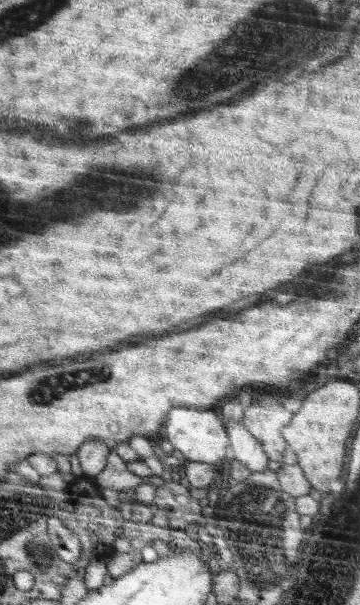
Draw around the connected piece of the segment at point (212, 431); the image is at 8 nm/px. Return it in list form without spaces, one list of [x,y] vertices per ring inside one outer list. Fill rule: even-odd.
[[[176,407],[168,413],[165,422],[167,440],[175,450],[183,454],[184,459],[214,464],[230,456],[230,440],[225,424],[221,422],[215,410],[197,410],[193,407]]]

